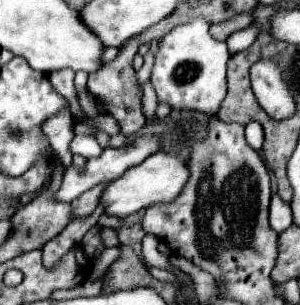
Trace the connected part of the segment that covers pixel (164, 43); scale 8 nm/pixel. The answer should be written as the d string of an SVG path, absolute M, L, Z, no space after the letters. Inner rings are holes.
M196 17L184 25L174 27L160 41L160 51L156 55L150 79L158 101L168 103L172 109L214 115L226 97L226 63L230 59L230 53L226 43L216 41L208 29L208 19Z

